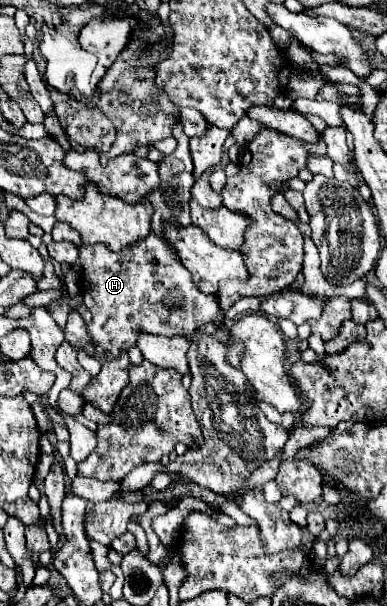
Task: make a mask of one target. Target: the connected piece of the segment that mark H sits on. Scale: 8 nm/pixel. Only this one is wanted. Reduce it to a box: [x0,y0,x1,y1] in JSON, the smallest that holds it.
[53,222,225,364]

